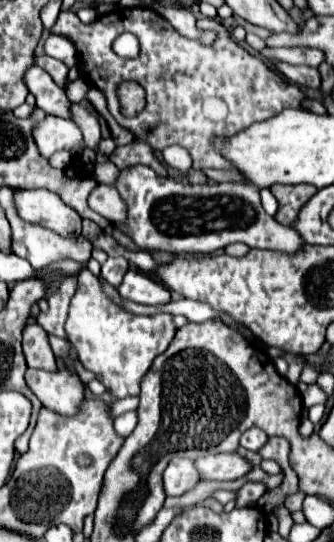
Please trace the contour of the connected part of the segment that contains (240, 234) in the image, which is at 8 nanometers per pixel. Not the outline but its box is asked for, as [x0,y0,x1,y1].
[116,166,304,256]

